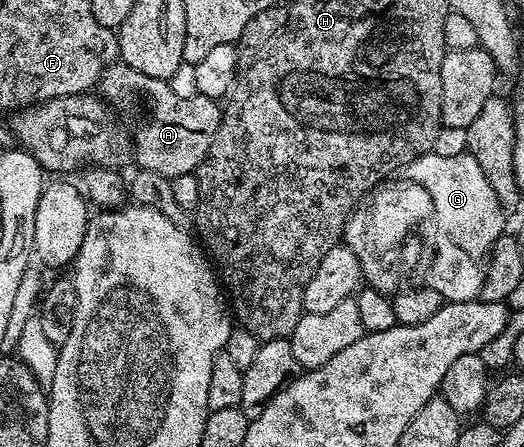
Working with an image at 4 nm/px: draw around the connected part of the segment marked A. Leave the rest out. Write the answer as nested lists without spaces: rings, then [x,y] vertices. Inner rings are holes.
[[[122,62],[113,63],[104,70],[97,85],[97,92],[103,103],[126,121],[125,128],[133,145],[133,160],[136,160],[139,168],[153,170],[153,174],[170,178],[195,172],[203,163],[219,129],[221,108],[216,101],[200,95],[181,98],[173,92],[168,81],[149,78],[149,74],[141,74],[141,70],[133,70],[133,66]]]

